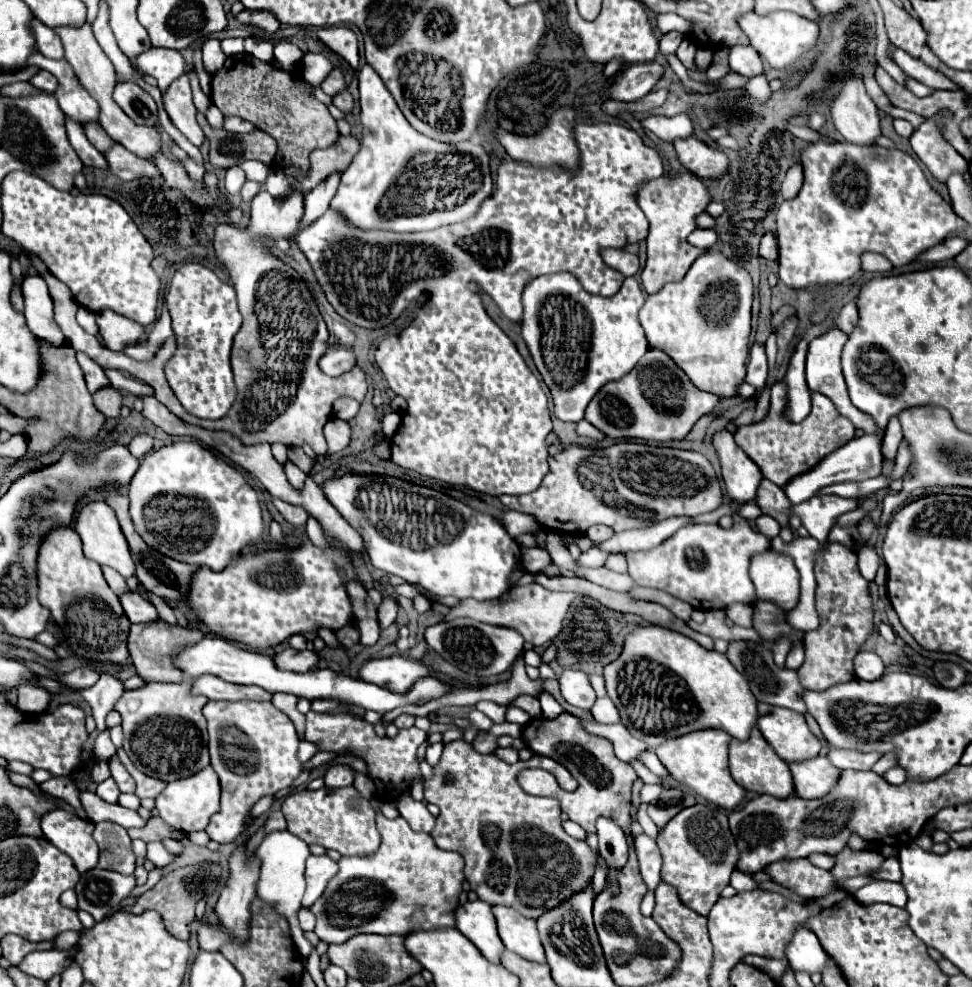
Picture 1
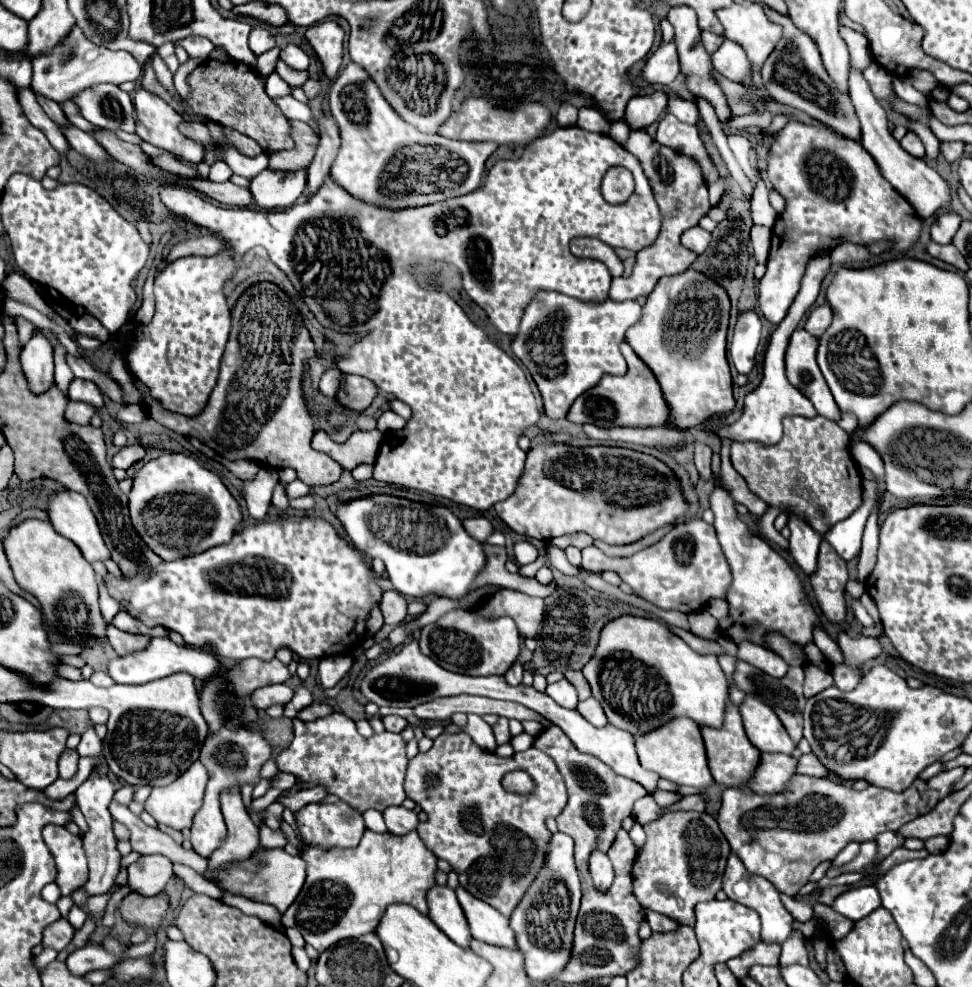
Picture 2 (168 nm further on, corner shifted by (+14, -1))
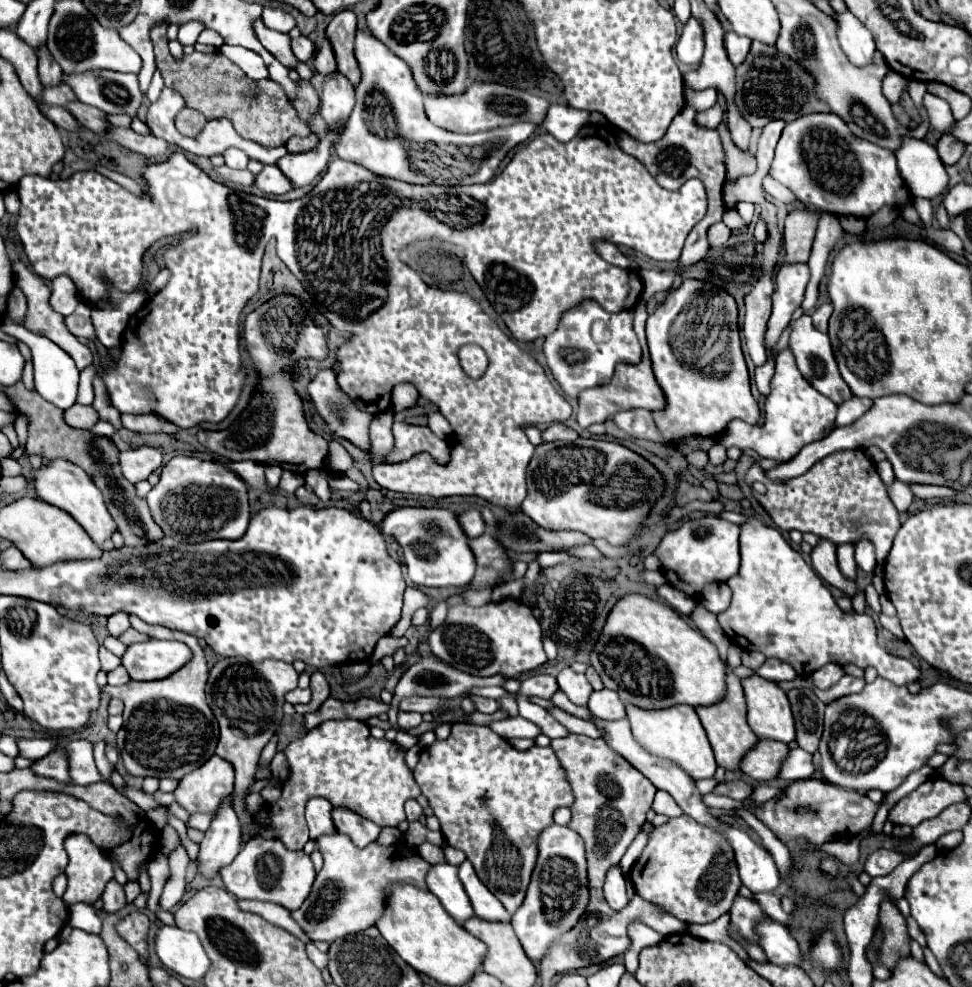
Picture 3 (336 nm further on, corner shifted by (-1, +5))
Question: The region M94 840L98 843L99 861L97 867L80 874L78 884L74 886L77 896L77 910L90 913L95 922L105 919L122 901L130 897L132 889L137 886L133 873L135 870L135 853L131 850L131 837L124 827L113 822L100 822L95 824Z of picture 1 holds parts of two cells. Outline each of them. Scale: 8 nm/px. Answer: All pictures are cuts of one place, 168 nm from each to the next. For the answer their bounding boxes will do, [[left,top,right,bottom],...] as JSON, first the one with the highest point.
[[93,822,136,874],[74,867,137,922]]

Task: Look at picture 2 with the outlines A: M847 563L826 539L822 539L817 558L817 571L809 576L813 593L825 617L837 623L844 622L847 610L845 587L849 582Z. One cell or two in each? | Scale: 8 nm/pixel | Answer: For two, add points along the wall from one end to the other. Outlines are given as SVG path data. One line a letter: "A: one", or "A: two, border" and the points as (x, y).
A: one

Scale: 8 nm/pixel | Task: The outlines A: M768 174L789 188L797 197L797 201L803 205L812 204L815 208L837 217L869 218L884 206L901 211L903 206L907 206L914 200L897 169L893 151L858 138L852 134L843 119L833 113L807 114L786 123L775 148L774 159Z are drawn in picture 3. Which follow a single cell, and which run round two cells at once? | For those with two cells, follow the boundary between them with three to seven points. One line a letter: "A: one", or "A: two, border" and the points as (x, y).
A: one

